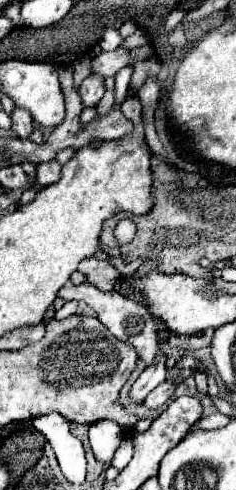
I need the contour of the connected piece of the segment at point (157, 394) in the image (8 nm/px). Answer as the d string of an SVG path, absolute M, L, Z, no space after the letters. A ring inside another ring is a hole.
M166 380L166 382L158 384L158 386L146 396L146 400L144 400L142 406L144 406L144 408L150 408L150 410L156 410L156 408L164 406L164 404L170 400L174 388L176 388L176 382L174 382L174 380Z

